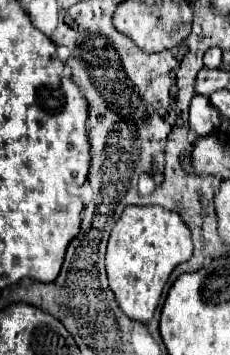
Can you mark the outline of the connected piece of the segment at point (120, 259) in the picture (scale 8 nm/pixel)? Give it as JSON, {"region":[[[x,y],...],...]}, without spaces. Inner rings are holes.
{"region":[[[159,205],[149,207],[125,207],[123,215],[115,223],[105,255],[105,267],[109,287],[121,307],[121,311],[133,319],[147,323],[159,303],[165,281],[171,271],[193,255],[191,231],[179,213],[167,211]]]}

